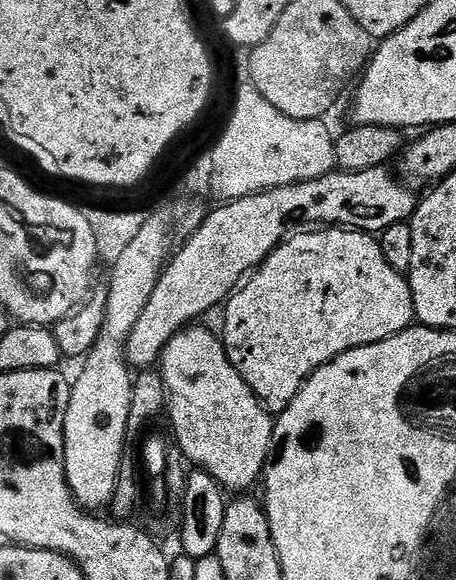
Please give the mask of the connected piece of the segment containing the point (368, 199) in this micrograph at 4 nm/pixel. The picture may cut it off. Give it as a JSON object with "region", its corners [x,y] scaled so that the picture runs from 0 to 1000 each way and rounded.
{"region":[[[838,288],[776,298],[732,295],[704,307],[478,352],[458,362],[447,384],[404,410],[406,424],[368,445],[340,502],[331,502],[331,516],[322,516],[322,529],[314,529],[314,543],[287,564],[287,578],[270,598],[274,621],[294,638],[333,638],[346,628],[353,603],[386,574],[474,526],[491,528],[542,472],[583,450],[629,403],[654,391],[748,390],[833,405],[866,384],[895,383],[914,360],[917,341],[899,321],[849,293]]]}

